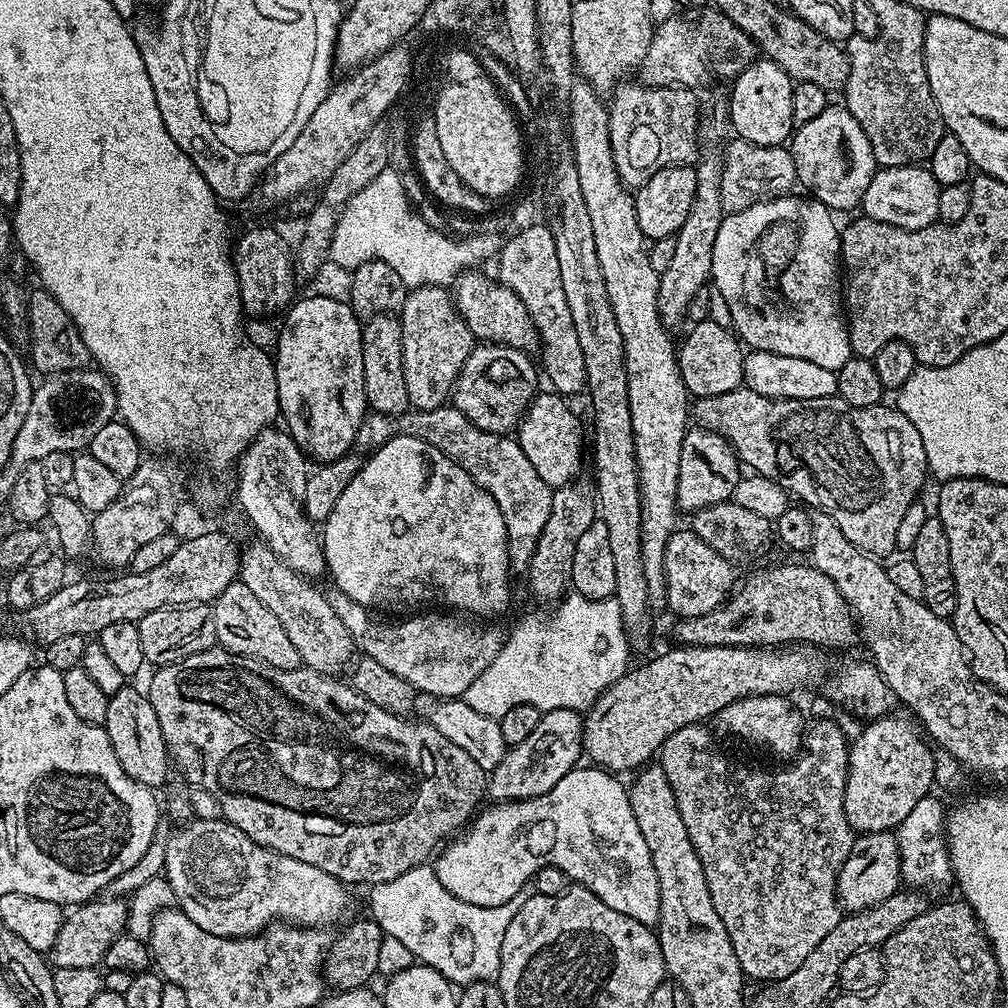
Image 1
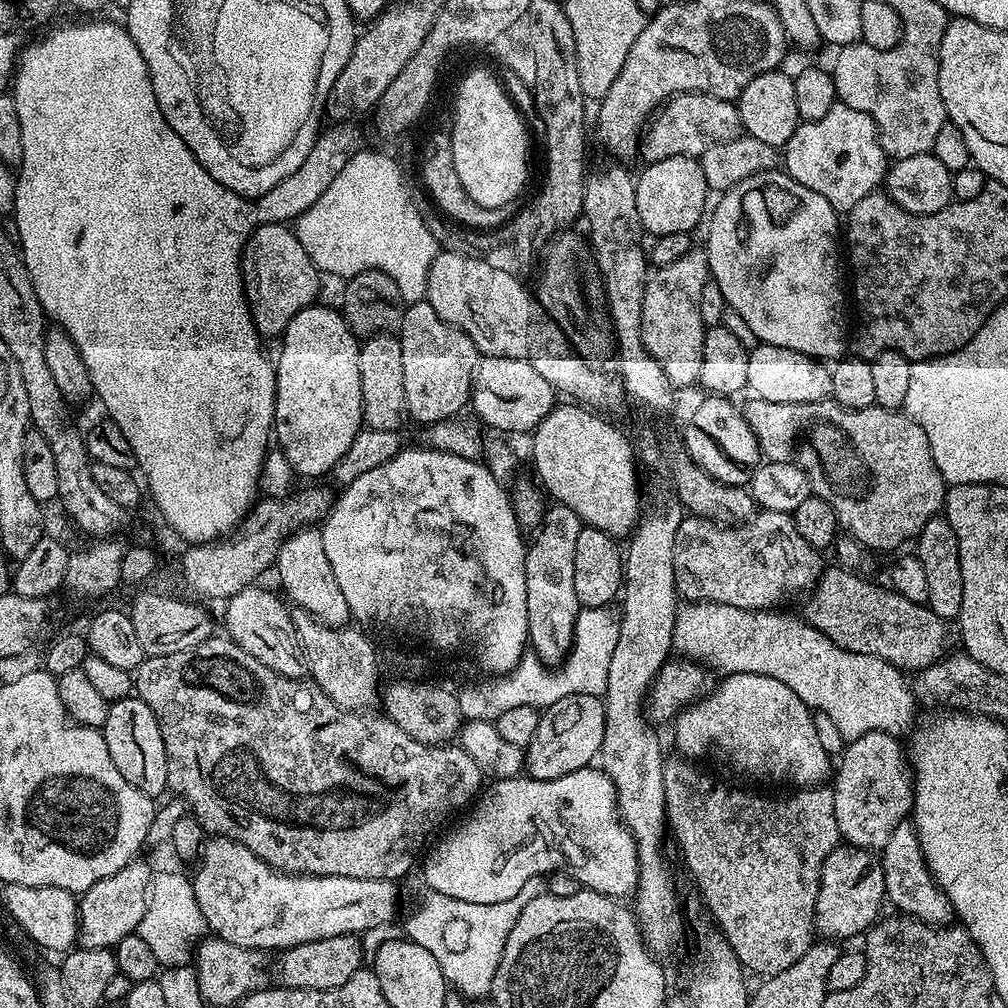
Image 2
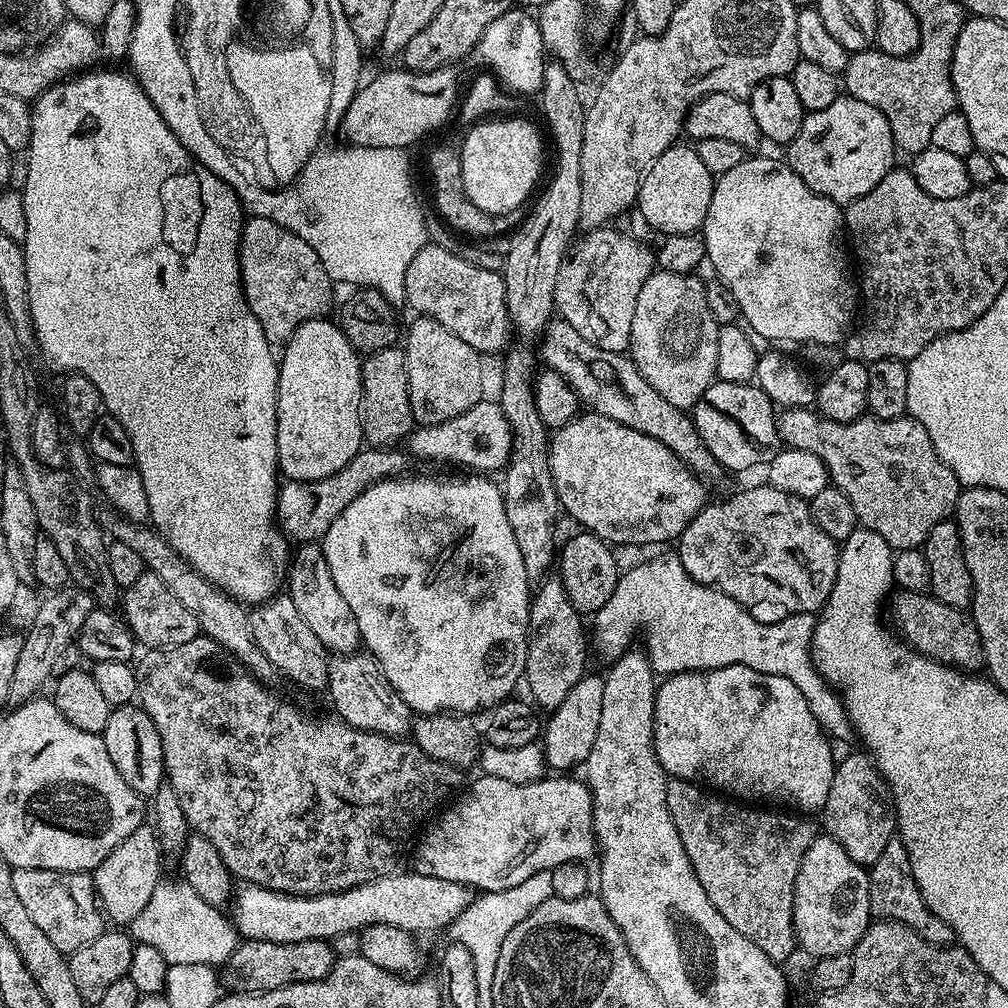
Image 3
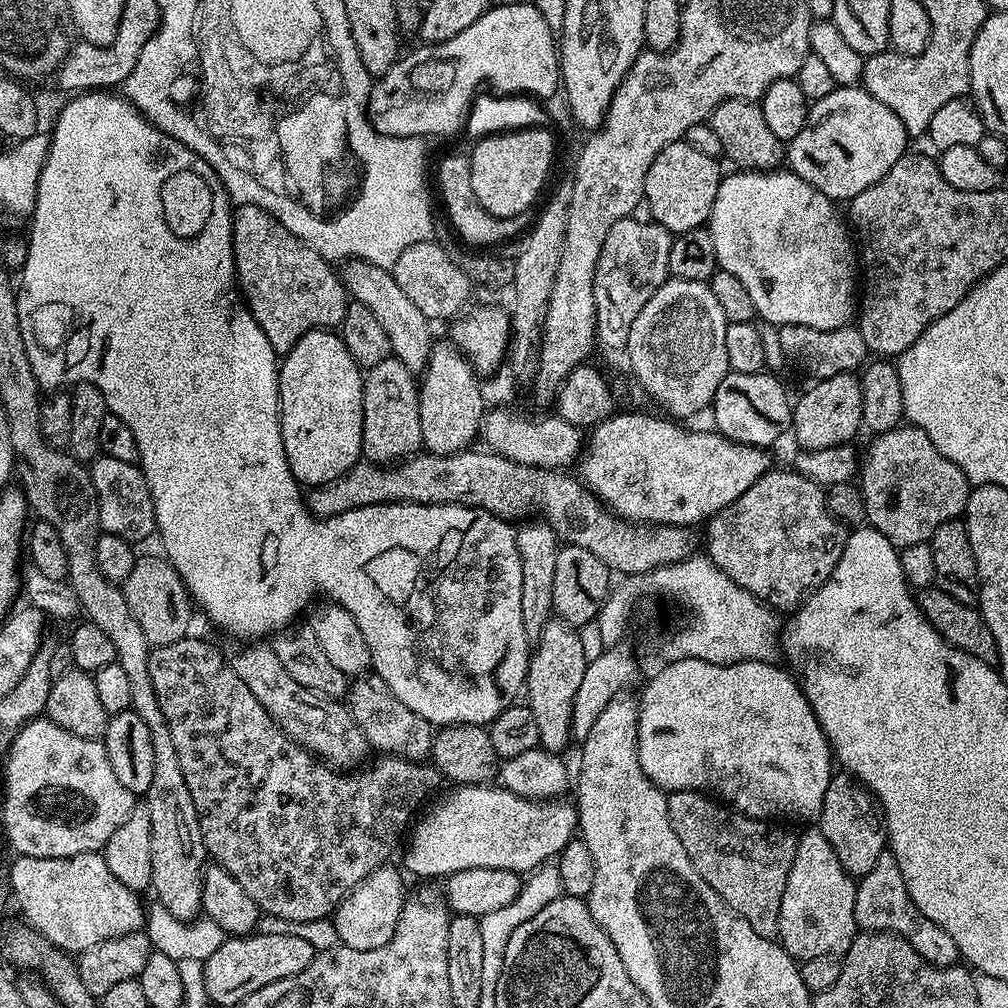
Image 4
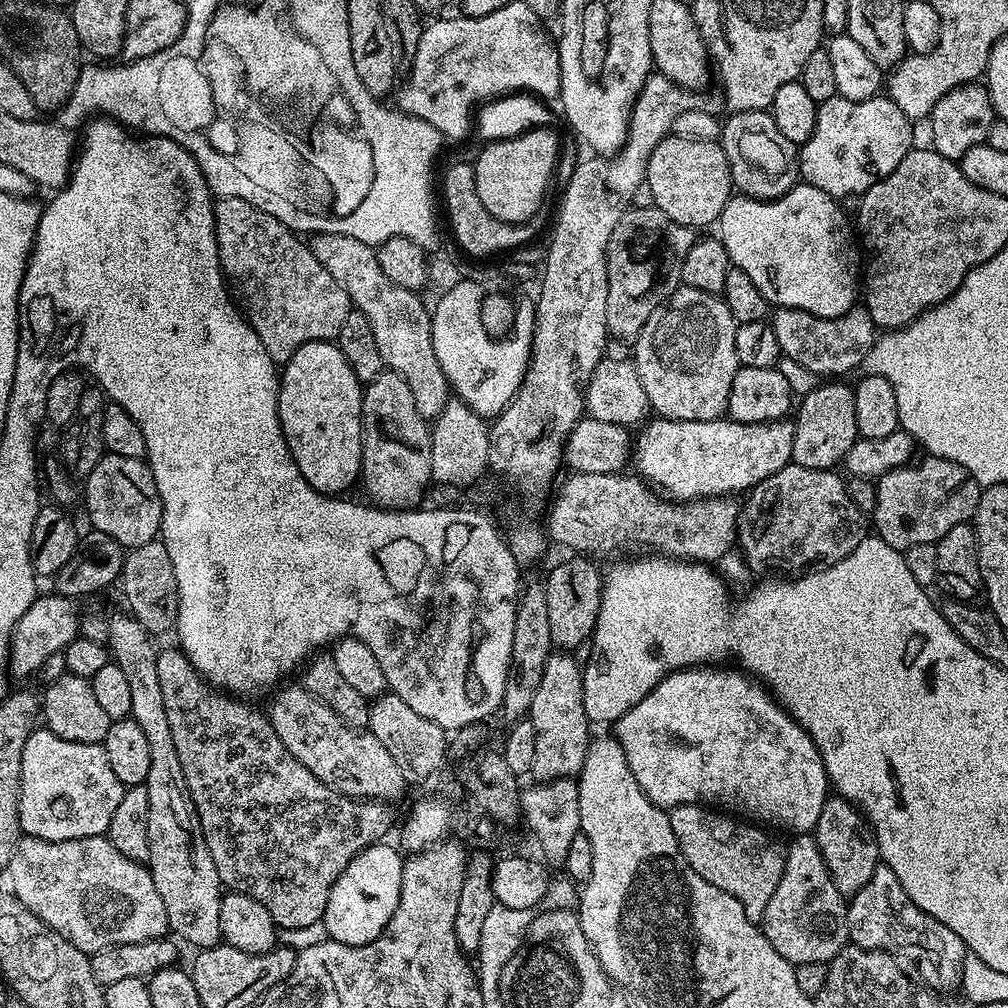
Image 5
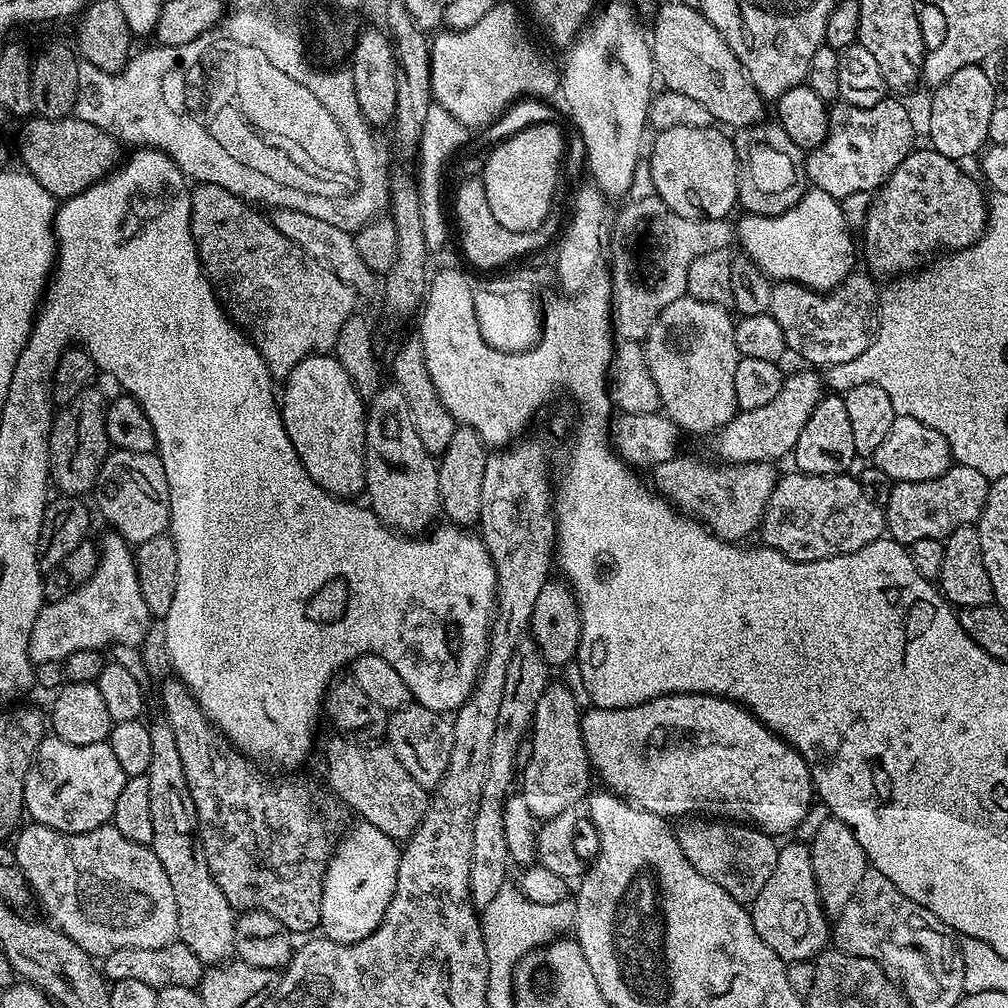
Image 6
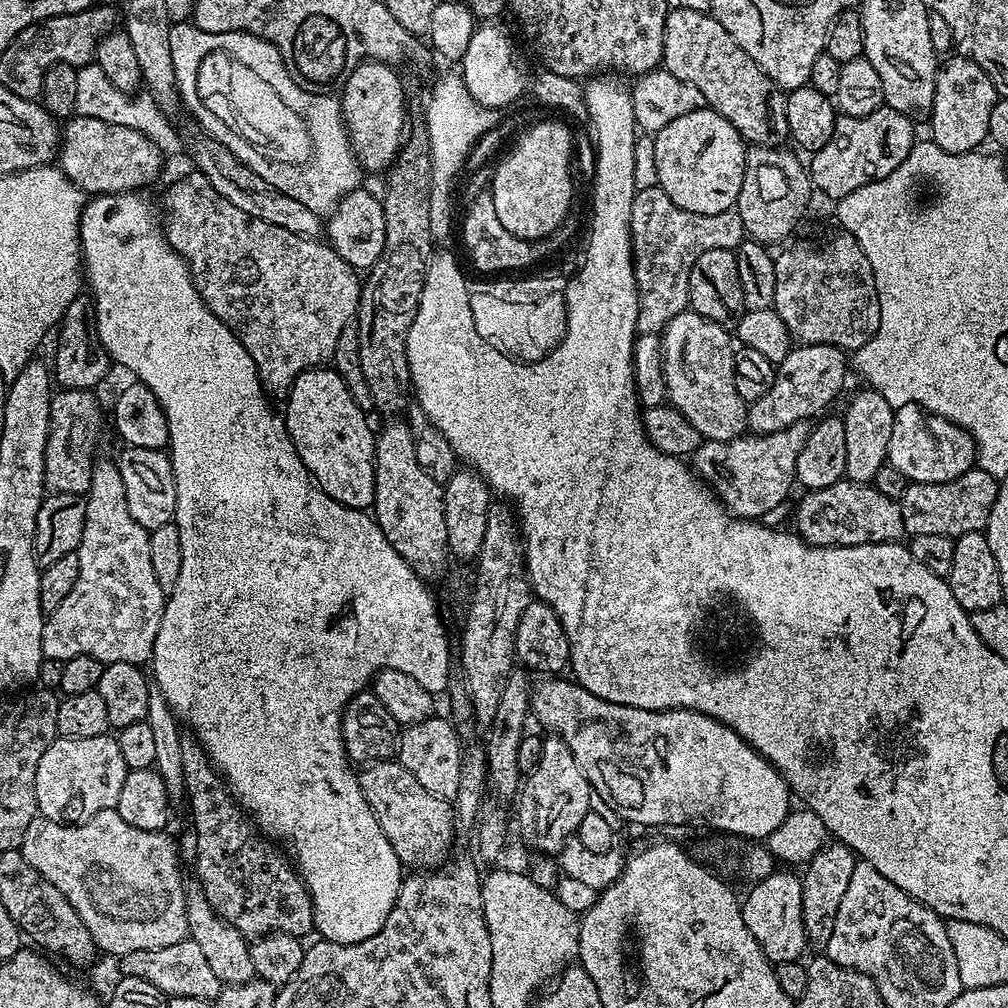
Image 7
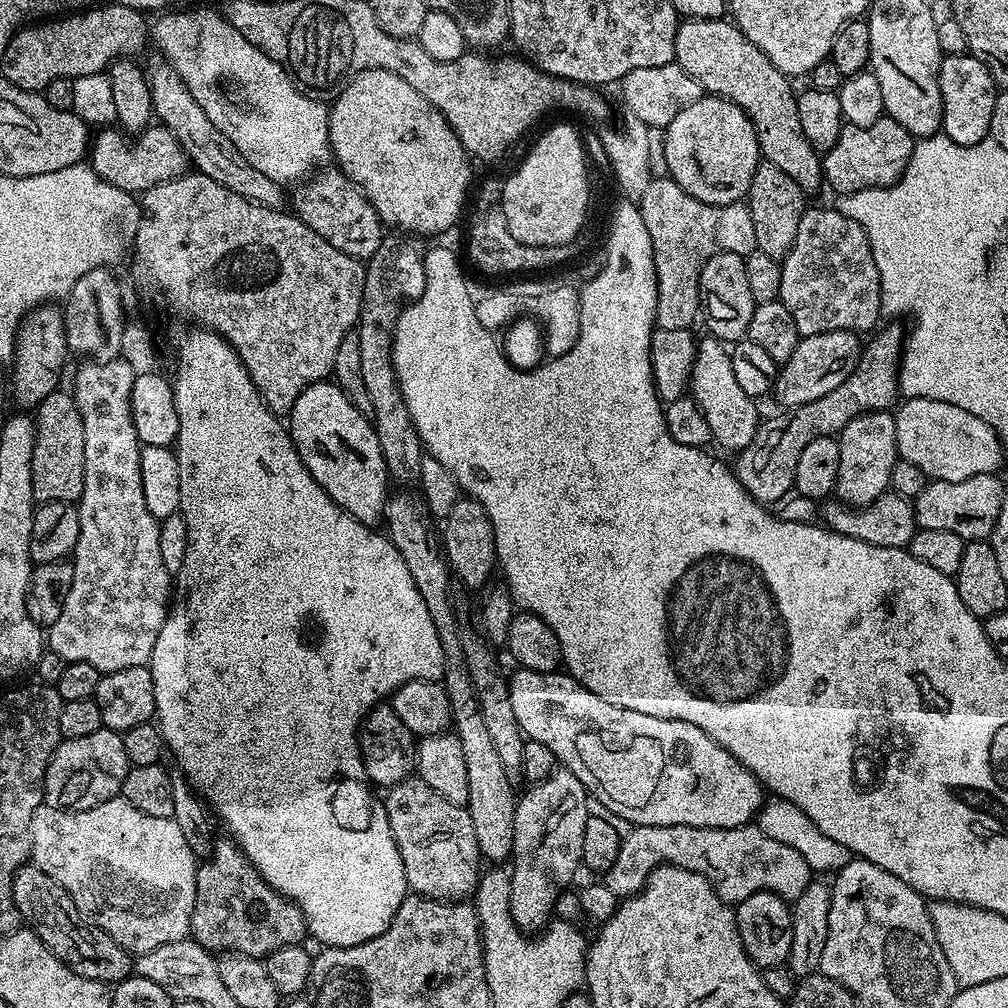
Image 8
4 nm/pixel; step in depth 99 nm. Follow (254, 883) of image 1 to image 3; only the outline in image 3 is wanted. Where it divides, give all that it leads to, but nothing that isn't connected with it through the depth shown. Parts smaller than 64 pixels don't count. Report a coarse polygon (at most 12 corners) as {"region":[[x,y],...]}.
{"region":[[397,871],[345,892],[237,887],[244,940],[447,930],[473,889]]}

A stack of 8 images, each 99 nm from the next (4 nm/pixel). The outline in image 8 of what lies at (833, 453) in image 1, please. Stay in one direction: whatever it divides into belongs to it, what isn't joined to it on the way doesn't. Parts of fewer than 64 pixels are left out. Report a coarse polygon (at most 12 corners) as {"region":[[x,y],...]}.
{"region":[[997,473],[925,483],[916,527],[988,540],[1006,484]]}

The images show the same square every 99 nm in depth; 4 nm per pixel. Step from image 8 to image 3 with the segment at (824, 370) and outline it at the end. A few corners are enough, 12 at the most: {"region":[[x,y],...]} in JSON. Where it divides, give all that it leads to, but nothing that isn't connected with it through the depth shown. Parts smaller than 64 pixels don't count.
{"region":[[591,410],[550,436],[561,509],[616,544],[679,541],[705,481]]}

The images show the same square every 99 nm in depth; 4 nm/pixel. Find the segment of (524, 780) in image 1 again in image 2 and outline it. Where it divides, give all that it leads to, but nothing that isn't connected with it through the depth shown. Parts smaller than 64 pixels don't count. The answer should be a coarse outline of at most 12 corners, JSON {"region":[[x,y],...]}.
{"region":[[570,694],[543,709],[524,754],[533,780],[593,763],[604,702]]}

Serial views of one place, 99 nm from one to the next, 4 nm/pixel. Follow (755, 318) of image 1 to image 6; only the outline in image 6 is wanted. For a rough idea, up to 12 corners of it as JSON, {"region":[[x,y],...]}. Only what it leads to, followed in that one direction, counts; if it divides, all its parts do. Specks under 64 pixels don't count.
{"region":[[809,187],[738,244],[773,282],[830,292],[858,264],[841,201]]}

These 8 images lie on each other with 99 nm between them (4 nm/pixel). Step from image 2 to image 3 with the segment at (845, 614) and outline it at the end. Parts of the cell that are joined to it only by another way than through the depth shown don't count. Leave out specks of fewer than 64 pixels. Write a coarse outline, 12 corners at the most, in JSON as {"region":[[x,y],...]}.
{"region":[[931,594],[891,597],[909,648],[969,674],[985,667],[965,609]]}

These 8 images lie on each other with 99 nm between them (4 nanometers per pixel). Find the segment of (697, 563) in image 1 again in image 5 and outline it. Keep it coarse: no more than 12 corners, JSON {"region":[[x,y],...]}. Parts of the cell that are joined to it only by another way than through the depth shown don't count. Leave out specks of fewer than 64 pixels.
{"region":[[790,462],[747,493],[751,571],[828,568],[869,517],[845,477]]}

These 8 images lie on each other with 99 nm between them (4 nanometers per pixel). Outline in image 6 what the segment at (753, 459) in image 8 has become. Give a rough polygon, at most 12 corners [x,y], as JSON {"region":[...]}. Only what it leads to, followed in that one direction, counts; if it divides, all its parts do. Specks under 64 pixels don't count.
{"region":[[678,454],[655,491],[720,540],[760,527],[777,465]]}

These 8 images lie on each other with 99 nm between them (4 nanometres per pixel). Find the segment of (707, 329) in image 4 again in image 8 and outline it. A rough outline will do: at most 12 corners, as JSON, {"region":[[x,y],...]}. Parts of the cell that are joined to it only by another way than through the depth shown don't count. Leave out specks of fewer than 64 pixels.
{"region":[[708,334],[692,357],[690,395],[709,437],[732,454],[754,442],[757,401]]}

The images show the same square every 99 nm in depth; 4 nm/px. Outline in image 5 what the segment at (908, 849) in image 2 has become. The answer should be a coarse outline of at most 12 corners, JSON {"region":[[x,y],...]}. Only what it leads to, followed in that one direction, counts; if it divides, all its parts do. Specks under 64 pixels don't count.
{"region":[[882,862],[847,901],[851,943],[937,994],[966,955]]}

